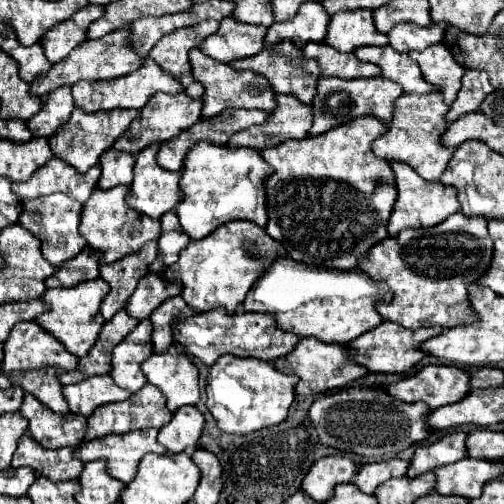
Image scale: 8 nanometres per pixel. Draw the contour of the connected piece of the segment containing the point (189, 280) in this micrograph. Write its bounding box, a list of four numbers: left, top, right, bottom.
[165,221,281,313]

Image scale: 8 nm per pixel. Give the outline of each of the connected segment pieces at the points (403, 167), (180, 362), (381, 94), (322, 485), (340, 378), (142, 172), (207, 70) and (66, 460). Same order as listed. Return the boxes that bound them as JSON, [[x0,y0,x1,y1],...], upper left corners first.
[[389,161,459,235],[141,347,199,413],[311,77,403,135],[303,457,359,503],[273,337,369,397],[127,145,183,219],[191,49,275,117],[11,435,83,481]]

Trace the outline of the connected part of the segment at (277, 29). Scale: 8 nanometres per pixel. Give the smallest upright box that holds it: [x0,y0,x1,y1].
[265,1,329,47]

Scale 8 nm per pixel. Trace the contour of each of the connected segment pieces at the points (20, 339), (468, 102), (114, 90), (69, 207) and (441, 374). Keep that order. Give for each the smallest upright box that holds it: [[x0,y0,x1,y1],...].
[[3,321,79,373],[447,69,495,121],[73,57,183,111],[19,195,87,267],[387,365,469,409]]

